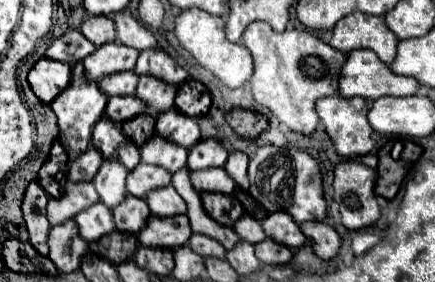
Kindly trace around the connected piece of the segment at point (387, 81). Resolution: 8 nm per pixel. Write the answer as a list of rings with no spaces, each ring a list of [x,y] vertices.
[[[351,51],[347,53],[345,65],[341,67],[341,81],[339,81],[339,95],[345,99],[351,97],[363,97],[369,101],[375,101],[379,97],[385,95],[393,95],[393,97],[403,97],[403,95],[413,95],[417,91],[419,83],[409,77],[409,75],[395,75],[391,73],[391,69],[379,61],[379,57],[373,51]]]

